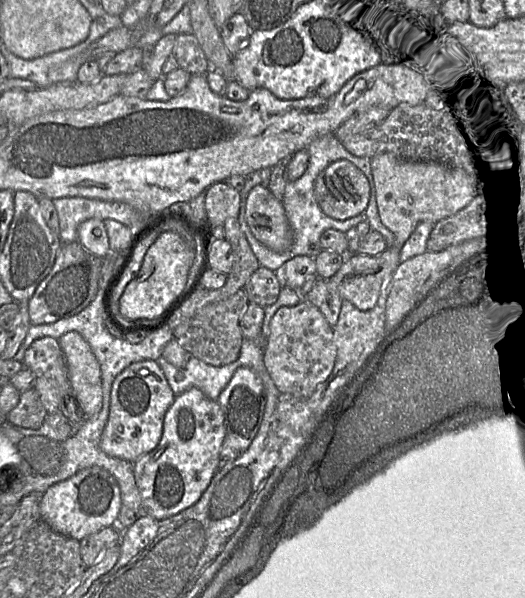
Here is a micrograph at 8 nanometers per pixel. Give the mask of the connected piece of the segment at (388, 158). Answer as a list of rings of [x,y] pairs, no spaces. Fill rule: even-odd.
[[[379,153],[371,158],[371,169],[376,187],[376,198],[377,206],[379,210],[379,215],[382,223],[396,236],[396,245],[392,247],[400,248],[403,243],[410,237],[412,232],[415,230],[417,225],[421,222],[430,222],[436,224],[442,219],[450,217],[460,211],[468,202],[470,202],[472,197],[472,187],[469,185],[465,177],[457,170],[449,167],[446,164],[438,162],[414,162],[402,160],[392,153]]]

